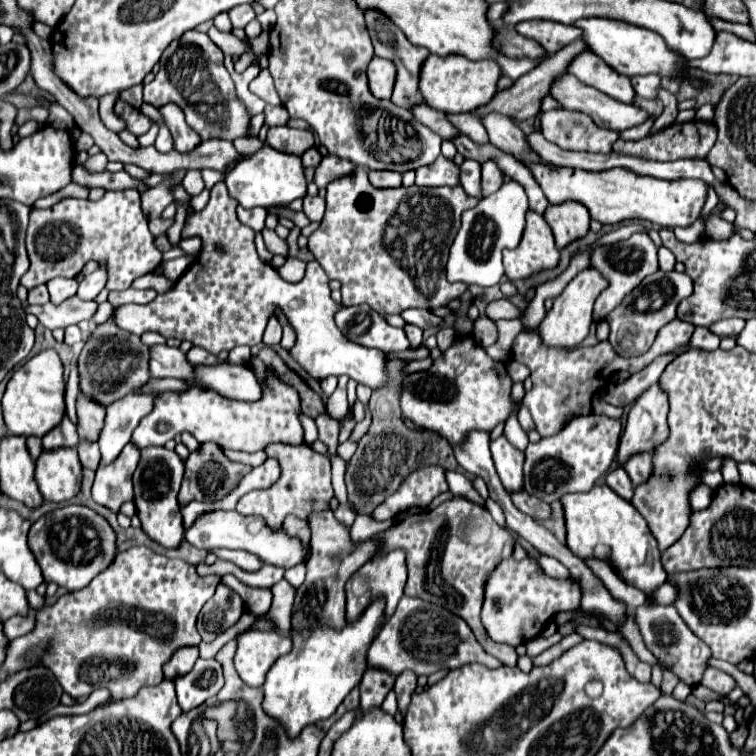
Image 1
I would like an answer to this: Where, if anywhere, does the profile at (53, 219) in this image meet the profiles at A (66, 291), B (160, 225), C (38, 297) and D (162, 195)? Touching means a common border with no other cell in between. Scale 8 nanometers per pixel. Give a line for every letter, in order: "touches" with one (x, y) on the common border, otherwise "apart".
A: touches (62, 277)
B: touches (149, 229)
C: touches (37, 285)
D: touches (142, 208)

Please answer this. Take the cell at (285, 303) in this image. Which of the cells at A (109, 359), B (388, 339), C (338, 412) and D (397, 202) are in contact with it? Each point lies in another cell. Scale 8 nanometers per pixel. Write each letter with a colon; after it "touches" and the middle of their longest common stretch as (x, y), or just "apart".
A: touches (123, 329)
B: touches (350, 339)
C: touches (344, 375)
D: touches (322, 268)

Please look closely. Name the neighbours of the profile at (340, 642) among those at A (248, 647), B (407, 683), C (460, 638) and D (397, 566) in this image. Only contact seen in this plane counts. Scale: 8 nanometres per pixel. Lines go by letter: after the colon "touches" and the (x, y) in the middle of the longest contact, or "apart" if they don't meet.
A: touches (279, 657)
B: apart
C: touches (370, 643)
D: touches (367, 607)

